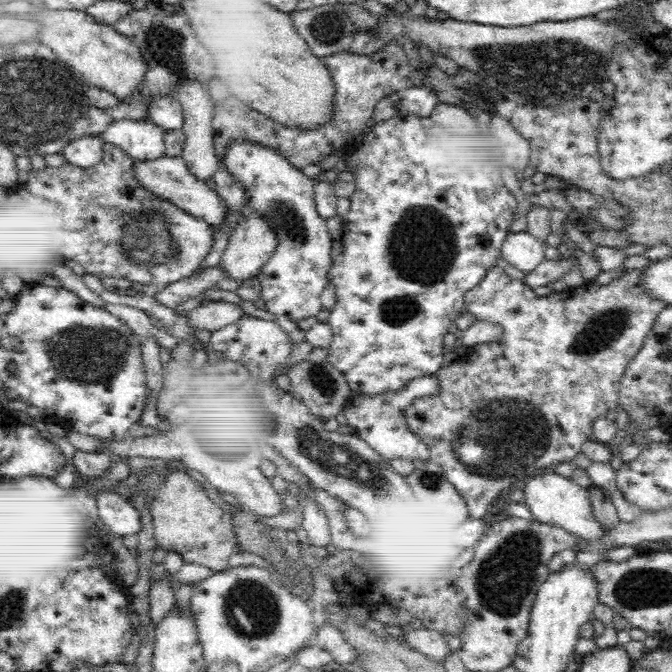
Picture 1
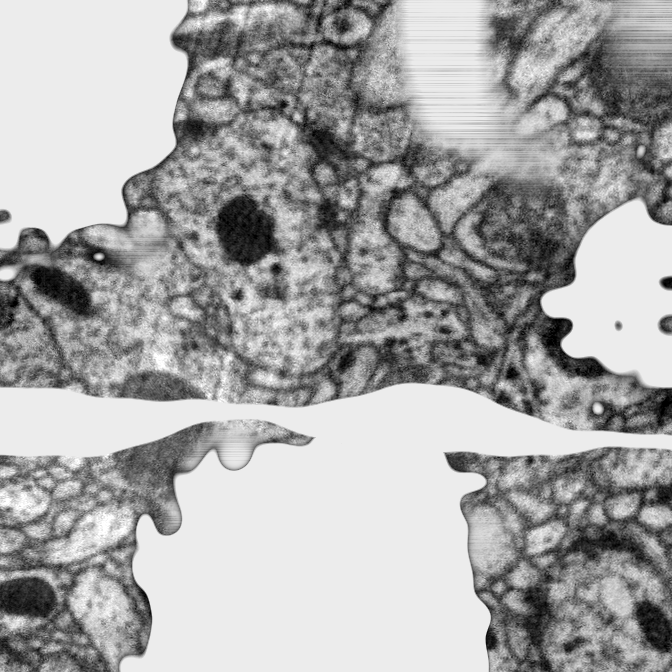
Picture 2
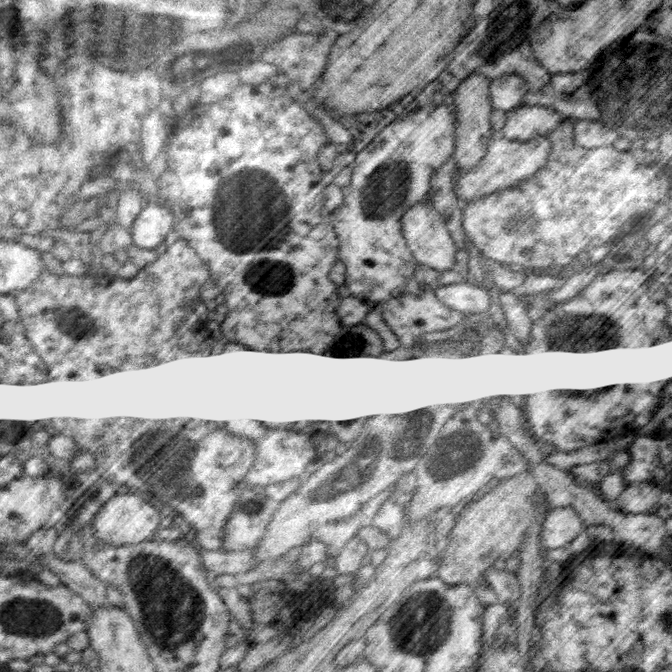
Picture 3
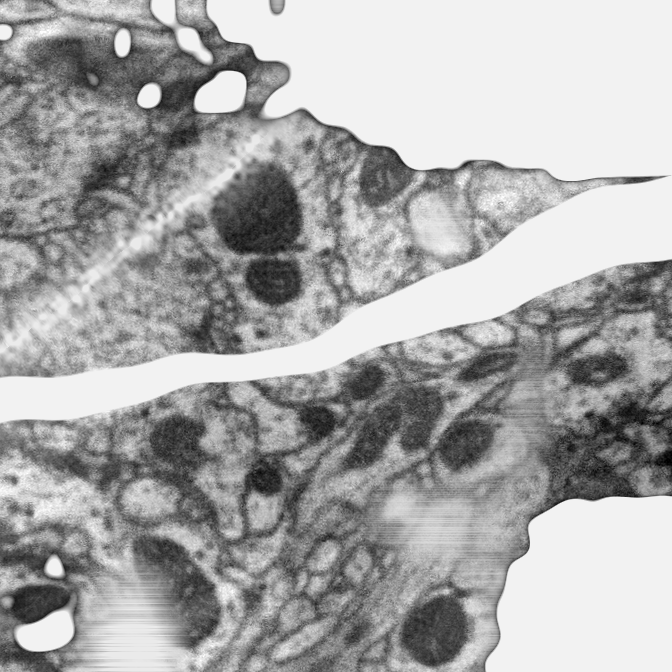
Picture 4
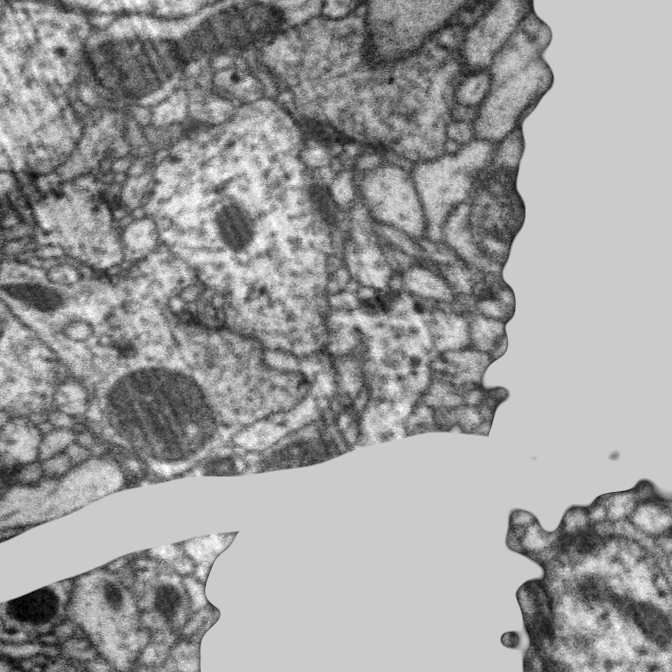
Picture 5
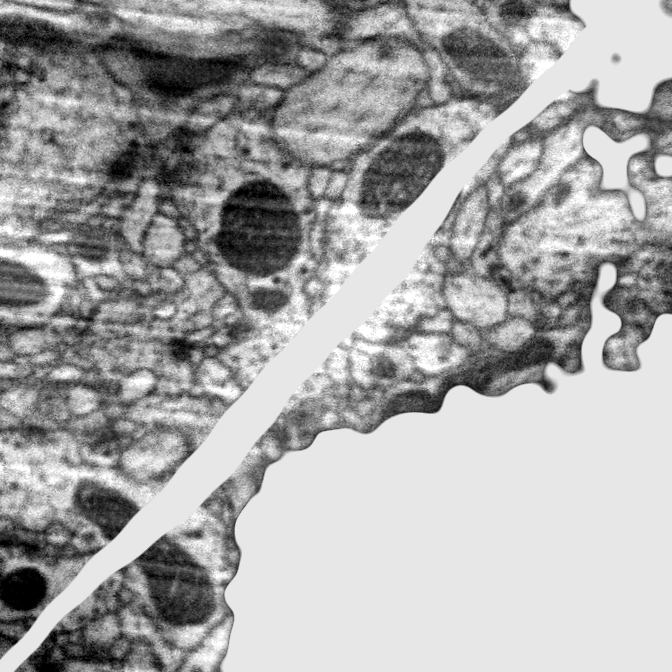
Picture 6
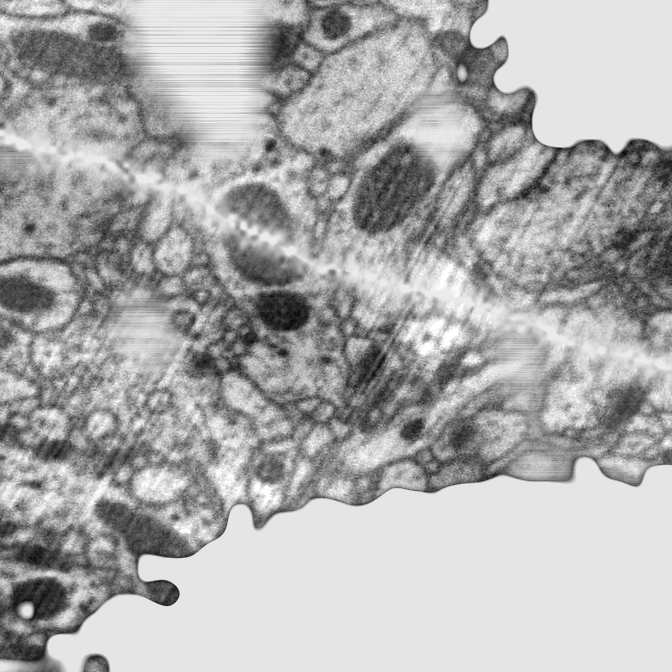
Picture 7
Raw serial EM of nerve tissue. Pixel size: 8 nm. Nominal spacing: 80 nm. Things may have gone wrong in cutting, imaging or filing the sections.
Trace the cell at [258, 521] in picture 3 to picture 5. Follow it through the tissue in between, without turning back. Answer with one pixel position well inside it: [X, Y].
[207, 547]

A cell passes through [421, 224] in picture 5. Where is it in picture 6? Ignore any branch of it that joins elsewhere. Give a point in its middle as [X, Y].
[482, 303]

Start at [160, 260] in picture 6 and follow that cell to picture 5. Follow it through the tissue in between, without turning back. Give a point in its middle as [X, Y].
[139, 241]

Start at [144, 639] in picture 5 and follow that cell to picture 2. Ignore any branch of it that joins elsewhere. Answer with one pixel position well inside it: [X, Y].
[99, 602]

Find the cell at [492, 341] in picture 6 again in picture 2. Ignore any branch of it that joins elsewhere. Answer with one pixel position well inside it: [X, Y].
[435, 289]

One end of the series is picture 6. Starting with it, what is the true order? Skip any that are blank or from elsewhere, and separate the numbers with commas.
6, 7, 4, 3, 1, 2, 5

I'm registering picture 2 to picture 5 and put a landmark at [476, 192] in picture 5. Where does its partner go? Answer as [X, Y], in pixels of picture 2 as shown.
[482, 202]

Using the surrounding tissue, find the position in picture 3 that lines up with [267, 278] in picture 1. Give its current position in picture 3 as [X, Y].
[402, 257]

